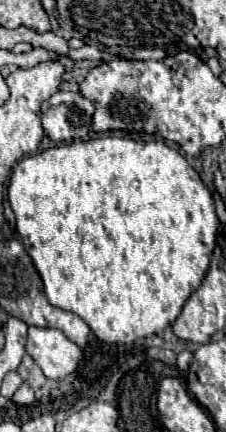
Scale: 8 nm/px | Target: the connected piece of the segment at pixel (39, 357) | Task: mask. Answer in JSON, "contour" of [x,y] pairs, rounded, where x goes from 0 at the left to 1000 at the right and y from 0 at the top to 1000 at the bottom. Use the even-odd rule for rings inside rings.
{"contour":[[[128,755],[111,815],[226,880],[261,880],[332,861],[367,824],[358,806],[323,796],[270,764],[164,755]]]}

